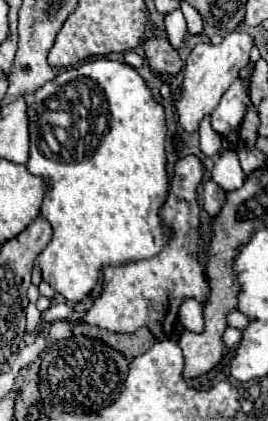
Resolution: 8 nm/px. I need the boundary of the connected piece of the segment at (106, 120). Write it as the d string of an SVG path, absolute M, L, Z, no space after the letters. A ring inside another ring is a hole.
M96 59L58 75L52 83L52 93L48 93L48 97L40 97L40 91L36 91L28 107L28 171L48 179L42 215L52 223L54 229L52 241L40 253L36 263L42 267L42 279L46 283L52 279L50 285L56 293L78 303L90 297L104 265L122 265L128 261L154 257L172 239L172 231L162 225L160 217L160 209L168 195L164 105L152 97L146 81L134 67L112 59ZM74 103L82 103L84 111L82 115L74 117L74 129L68 131L68 143L58 147L58 141L54 141L54 129L50 123L42 123L42 115L44 111L70 111Z

